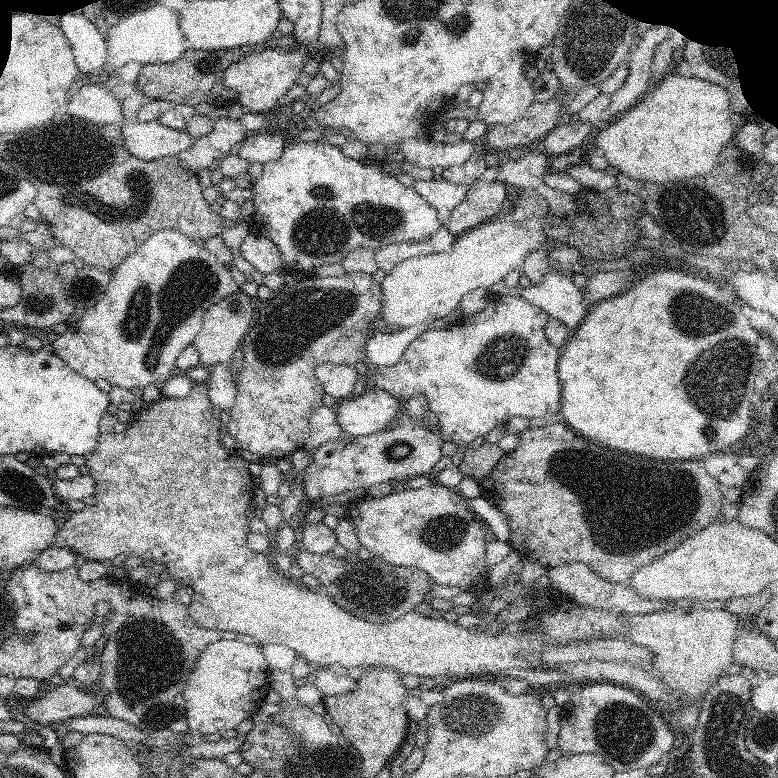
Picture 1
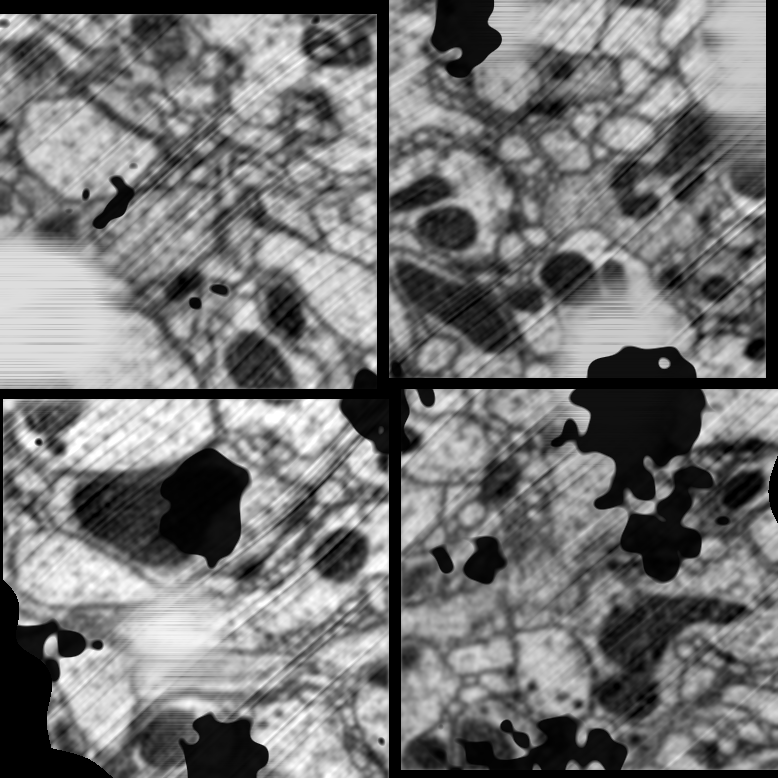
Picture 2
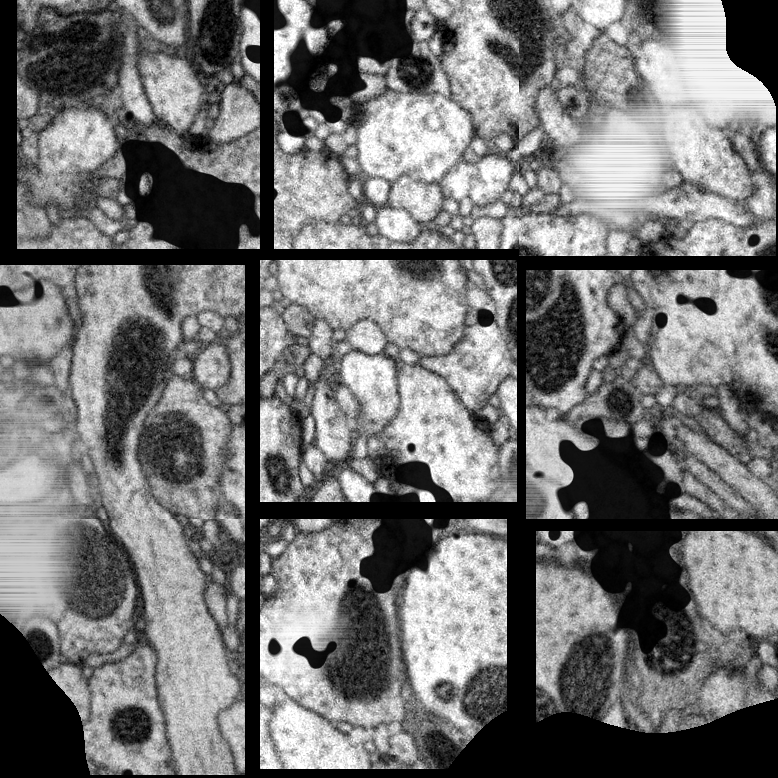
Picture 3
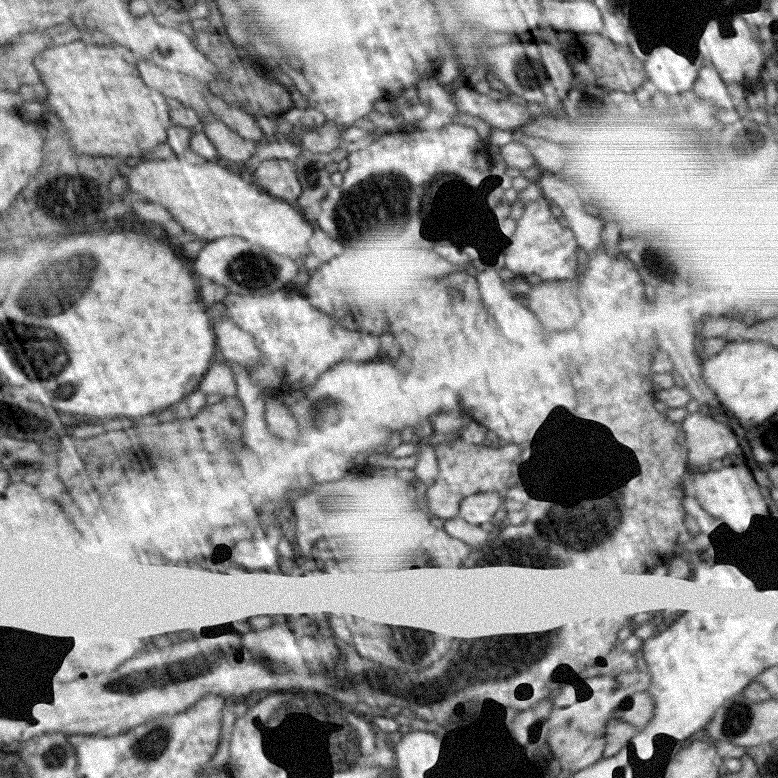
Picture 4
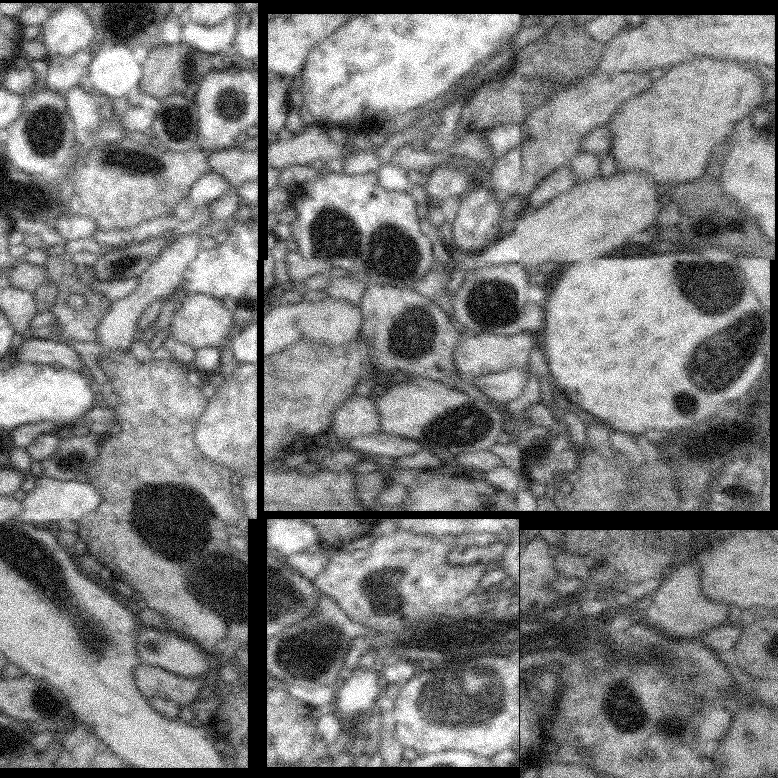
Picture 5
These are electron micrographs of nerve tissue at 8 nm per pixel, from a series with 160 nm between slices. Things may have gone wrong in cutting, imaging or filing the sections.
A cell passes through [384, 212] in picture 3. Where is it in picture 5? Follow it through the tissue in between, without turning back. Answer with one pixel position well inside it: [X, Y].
[334, 322]

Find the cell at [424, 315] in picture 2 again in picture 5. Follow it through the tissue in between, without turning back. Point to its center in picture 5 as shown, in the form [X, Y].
[271, 408]

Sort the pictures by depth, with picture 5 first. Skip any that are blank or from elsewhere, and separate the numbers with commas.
5, 4, 3, 1, 2

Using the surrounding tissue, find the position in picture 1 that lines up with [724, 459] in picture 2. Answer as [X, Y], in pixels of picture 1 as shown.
[53, 469]

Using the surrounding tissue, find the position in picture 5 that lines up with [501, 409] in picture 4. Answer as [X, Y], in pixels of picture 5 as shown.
[270, 442]

